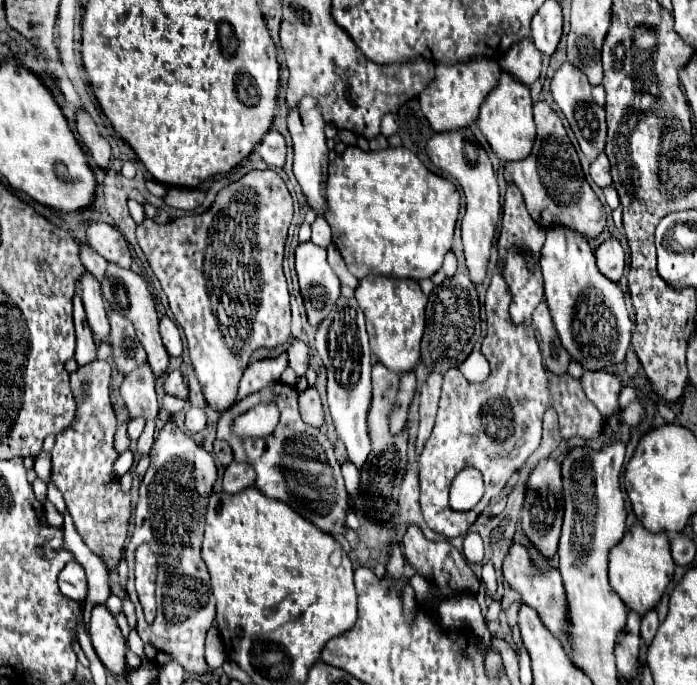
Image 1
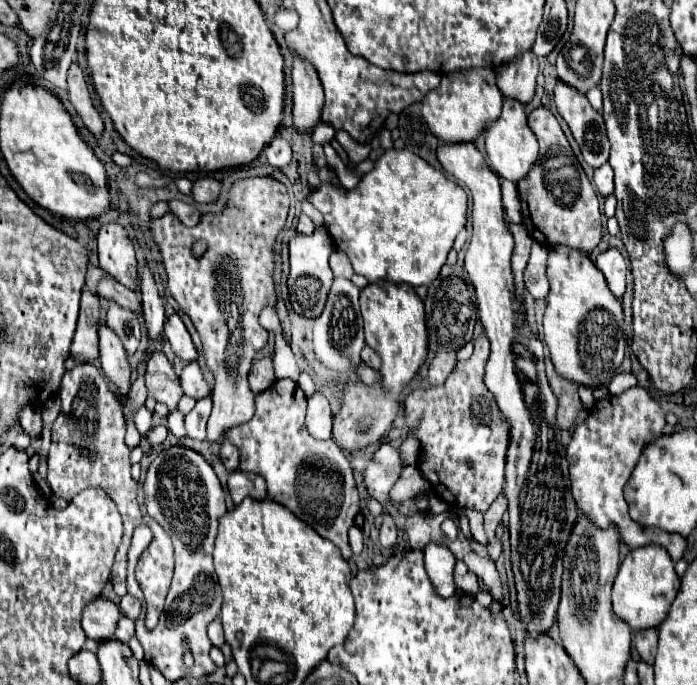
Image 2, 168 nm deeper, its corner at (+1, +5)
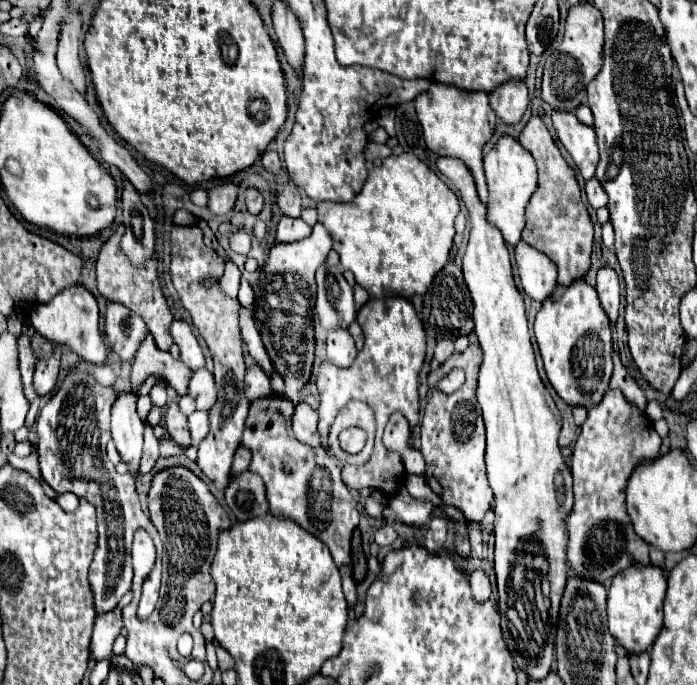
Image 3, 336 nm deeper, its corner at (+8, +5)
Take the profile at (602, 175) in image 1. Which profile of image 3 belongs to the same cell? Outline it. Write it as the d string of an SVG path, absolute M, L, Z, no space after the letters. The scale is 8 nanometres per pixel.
M596 178L586 182L586 196L588 196L588 204L592 208L600 208L600 206L608 204L608 196Z

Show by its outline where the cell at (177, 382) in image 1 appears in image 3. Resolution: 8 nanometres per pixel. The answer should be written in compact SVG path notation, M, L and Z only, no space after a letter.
M206 368L192 372L190 384L188 384L188 396L196 400L198 410L210 410L212 404L216 402L214 376Z

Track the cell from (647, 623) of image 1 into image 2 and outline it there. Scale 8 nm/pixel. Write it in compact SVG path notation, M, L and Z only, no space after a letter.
M641 630L633 638L633 648L641 656L643 662L653 666L655 652L657 652L657 630Z

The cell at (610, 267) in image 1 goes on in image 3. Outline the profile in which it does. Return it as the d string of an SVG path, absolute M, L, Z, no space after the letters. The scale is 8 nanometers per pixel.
M604 266L604 268L598 270L596 290L598 290L600 304L606 310L608 318L612 322L616 322L616 318L618 318L618 306L620 306L620 280L618 280L618 274L614 272L614 268Z

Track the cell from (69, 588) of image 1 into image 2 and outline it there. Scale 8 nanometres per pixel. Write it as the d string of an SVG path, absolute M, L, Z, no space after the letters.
M97 598L95 602L85 606L83 612L83 630L87 634L87 638L95 640L95 642L103 642L103 640L111 640L115 638L115 628L117 622L121 618L119 606L105 600L105 598Z

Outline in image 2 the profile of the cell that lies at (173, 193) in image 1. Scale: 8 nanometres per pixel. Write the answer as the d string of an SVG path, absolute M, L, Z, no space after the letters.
M201 178L201 180L195 180L193 184L193 200L195 202L215 202L217 196L219 196L219 190L221 190L221 182L215 180L215 178Z

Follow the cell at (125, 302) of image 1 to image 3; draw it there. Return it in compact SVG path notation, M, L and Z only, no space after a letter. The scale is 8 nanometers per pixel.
M176 394L176 398L166 406L166 412L164 412L164 428L168 430L170 438L180 444L180 446L188 446L192 444L190 440L190 432L188 432L188 422L186 422L186 416L180 412L178 408L178 402L180 402L180 394Z

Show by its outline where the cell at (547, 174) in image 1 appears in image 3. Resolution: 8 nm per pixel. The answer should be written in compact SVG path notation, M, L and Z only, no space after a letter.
M532 116L520 132L520 144L528 148L538 166L538 188L526 206L526 224L522 240L544 252L558 268L558 284L570 284L582 278L590 268L590 254L594 244L594 224L582 202L582 190L576 180L574 168L562 158L552 134L548 132L542 116Z

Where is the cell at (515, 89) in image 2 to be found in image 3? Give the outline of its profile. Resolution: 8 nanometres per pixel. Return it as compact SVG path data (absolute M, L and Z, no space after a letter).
M508 80L490 92L490 106L506 124L516 124L530 102L524 80Z

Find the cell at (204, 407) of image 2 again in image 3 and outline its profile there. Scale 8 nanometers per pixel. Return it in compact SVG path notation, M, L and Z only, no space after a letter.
M196 410L188 416L188 430L192 436L192 444L198 446L202 442L202 438L208 434L208 412L204 410Z

